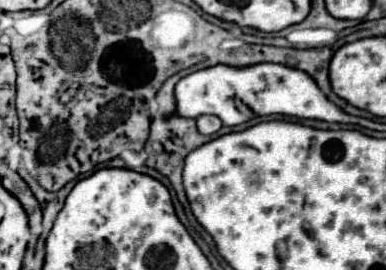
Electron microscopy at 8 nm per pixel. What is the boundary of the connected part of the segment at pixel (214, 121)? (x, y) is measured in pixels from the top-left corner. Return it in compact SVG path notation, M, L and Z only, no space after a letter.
M199 116L197 118L197 130L201 134L215 134L221 128L221 120L217 116Z

